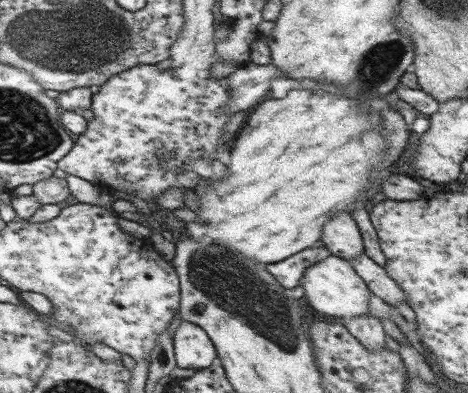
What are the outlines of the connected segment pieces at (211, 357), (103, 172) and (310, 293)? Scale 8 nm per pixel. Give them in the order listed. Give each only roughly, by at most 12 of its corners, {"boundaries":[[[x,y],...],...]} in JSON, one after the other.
{"boundaries":[[[184,319],[175,353],[182,368],[207,369],[220,360],[209,332]],[[117,74],[59,168],[153,206],[218,158],[229,77]],[[334,254],[301,286],[332,320],[368,315],[370,289],[351,260]]]}

